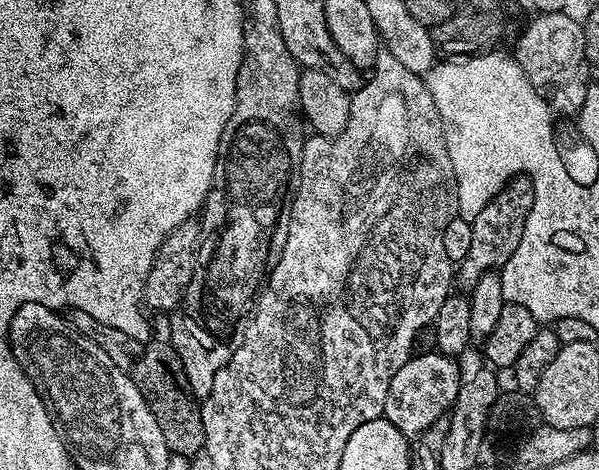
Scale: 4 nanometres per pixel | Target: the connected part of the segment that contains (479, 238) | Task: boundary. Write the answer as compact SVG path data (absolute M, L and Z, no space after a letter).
M518 176L493 195L482 210L472 215L471 252L459 263L455 278L465 288L472 288L487 273L500 271L519 248L525 231L525 218L533 203L533 184L530 179Z

